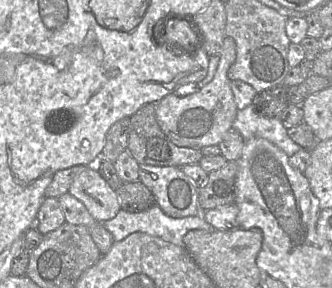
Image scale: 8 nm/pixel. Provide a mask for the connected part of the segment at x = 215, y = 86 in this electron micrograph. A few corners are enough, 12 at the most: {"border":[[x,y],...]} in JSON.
{"border":[[225,36],[213,79],[156,103],[156,120],[177,146],[218,145],[238,111]]}

